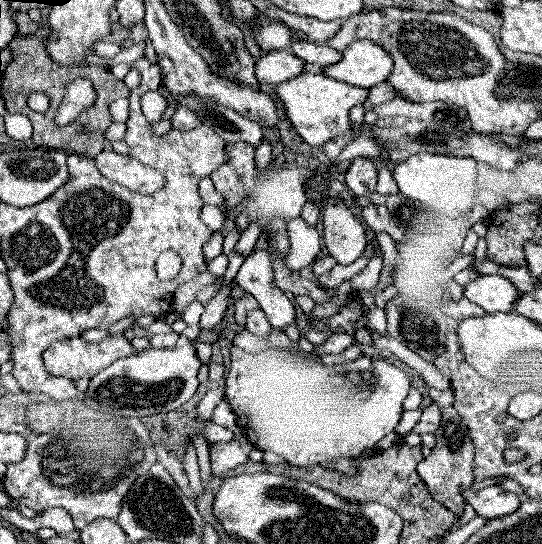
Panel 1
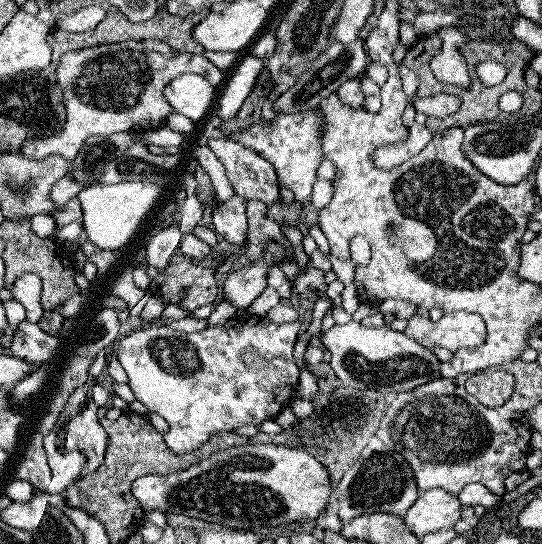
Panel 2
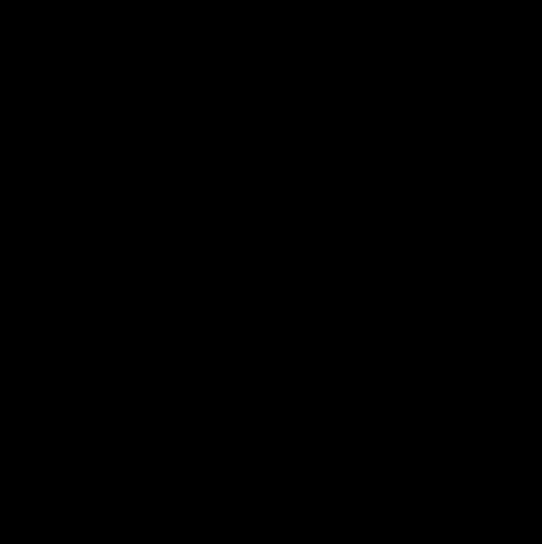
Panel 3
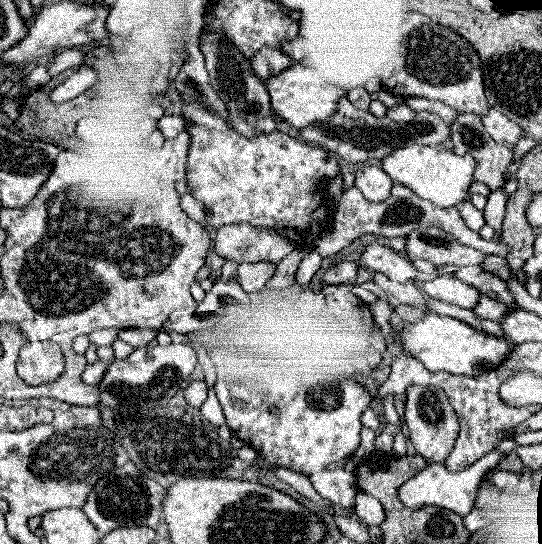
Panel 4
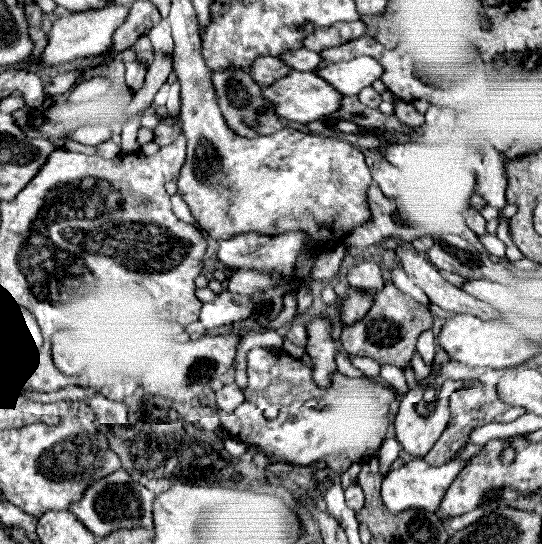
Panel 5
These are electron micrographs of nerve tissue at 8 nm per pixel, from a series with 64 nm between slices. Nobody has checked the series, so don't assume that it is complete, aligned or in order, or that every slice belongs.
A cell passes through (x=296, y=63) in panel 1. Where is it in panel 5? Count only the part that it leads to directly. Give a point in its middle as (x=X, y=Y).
(x=270, y=69)

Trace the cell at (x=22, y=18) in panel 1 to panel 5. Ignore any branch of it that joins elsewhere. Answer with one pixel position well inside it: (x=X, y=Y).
(x=33, y=12)

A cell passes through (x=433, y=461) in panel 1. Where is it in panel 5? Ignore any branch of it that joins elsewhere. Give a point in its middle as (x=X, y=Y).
(x=420, y=422)

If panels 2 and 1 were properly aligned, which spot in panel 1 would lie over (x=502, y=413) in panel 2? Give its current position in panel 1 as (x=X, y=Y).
(x=28, y=442)

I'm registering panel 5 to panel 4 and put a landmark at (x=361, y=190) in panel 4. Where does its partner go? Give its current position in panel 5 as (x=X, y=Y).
(x=382, y=181)

